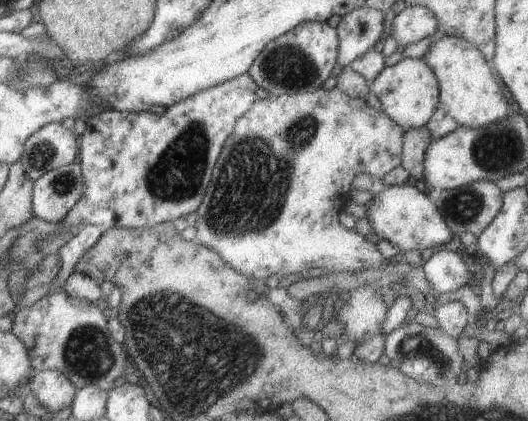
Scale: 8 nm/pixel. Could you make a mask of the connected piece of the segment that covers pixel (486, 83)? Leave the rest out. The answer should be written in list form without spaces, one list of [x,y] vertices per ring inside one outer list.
[[[439,34],[439,39],[433,42],[432,47],[430,45],[430,49],[421,59],[425,60],[437,76],[441,104],[445,105],[449,115],[459,126],[479,129],[483,125],[501,121],[510,113],[501,87],[495,81],[493,64],[487,61],[475,45],[463,40],[463,37]]]

